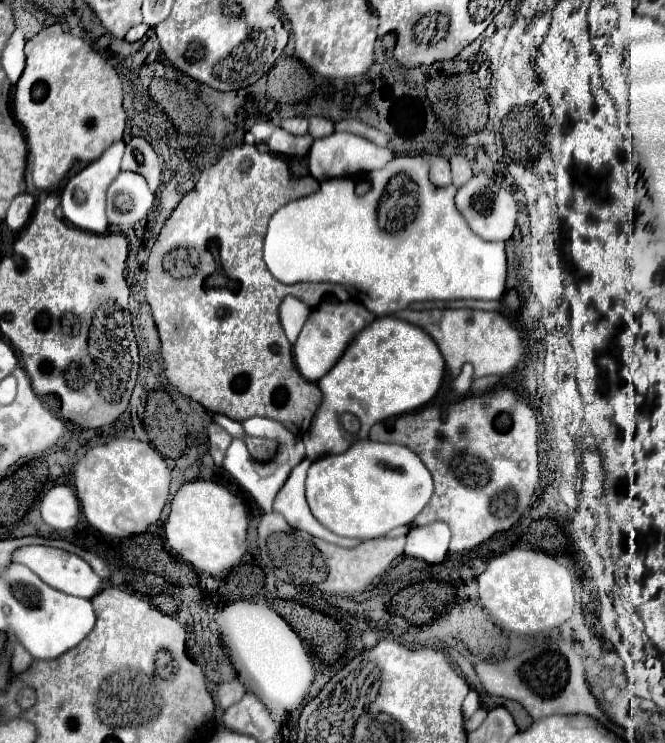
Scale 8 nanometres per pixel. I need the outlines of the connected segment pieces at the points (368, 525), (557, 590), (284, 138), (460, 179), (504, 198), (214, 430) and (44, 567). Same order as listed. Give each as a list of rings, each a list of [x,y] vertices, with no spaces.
[[[357,440],[343,454],[315,460],[307,472],[307,504],[331,532],[347,538],[379,538],[397,526],[411,524],[433,494],[433,480],[415,452],[373,440]]]
[[[511,548],[487,562],[485,572],[479,576],[479,600],[503,630],[519,636],[535,636],[571,618],[575,606],[573,578],[551,554]]]
[[[275,128],[275,132],[269,138],[269,148],[275,154],[283,154],[283,156],[293,156],[293,158],[305,158],[313,138],[309,134],[305,136],[293,136],[289,132],[285,132],[283,128]]]
[[[453,156],[451,158],[451,172],[453,172],[453,184],[459,188],[461,184],[465,184],[473,172],[471,172],[471,164],[465,156]]]
[[[483,174],[473,176],[465,186],[461,186],[457,190],[455,206],[467,220],[469,228],[483,240],[509,240],[515,230],[515,220],[517,220],[519,208],[511,196],[511,190]]]
[[[211,422],[209,428],[207,428],[207,436],[209,436],[209,454],[213,456],[215,460],[215,466],[221,466],[223,458],[225,458],[225,452],[231,444],[231,434],[227,430],[223,430],[219,424]]]
[[[21,546],[21,548],[17,548],[13,552],[11,560],[27,566],[45,584],[49,584],[51,588],[61,590],[65,594],[73,594],[73,596],[81,596],[81,598],[93,598],[97,592],[101,592],[101,586],[105,586],[105,582],[89,568],[89,564],[85,560],[81,560],[79,556],[75,556],[71,552],[59,550],[59,548],[51,548],[51,546]]]

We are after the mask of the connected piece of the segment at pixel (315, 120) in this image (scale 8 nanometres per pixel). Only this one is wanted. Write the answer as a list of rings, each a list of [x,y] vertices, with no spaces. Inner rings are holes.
[[[313,116],[309,118],[309,134],[313,138],[321,138],[321,136],[329,136],[335,130],[335,122],[323,116]]]

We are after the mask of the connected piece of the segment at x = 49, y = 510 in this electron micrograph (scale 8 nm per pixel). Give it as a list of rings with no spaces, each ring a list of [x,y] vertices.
[[[53,486],[41,500],[41,518],[55,530],[75,528],[79,522],[79,500],[69,486]]]

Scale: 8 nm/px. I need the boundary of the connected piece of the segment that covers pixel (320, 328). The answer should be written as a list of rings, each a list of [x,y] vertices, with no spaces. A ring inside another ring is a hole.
[[[333,302],[313,308],[297,342],[293,344],[293,358],[301,376],[309,382],[317,382],[321,376],[325,376],[325,372],[329,372],[329,368],[333,368],[333,364],[341,358],[341,352],[345,352],[349,340],[353,340],[353,334],[373,320],[375,316],[359,302]]]

